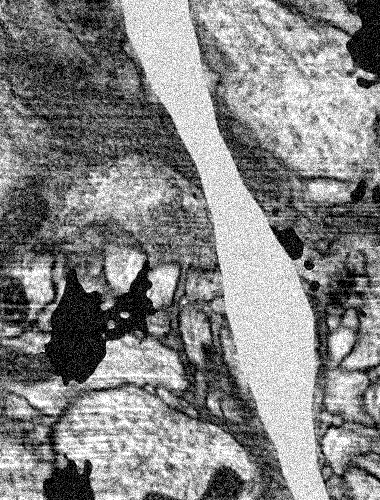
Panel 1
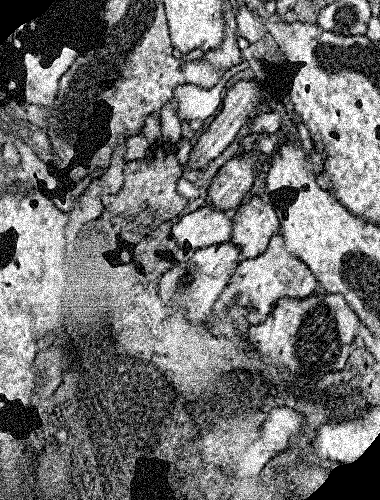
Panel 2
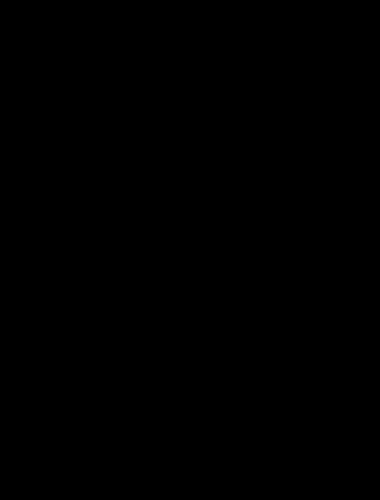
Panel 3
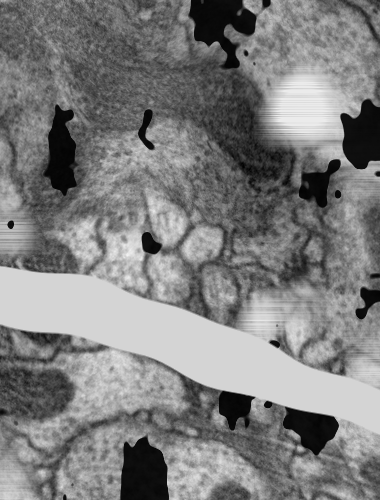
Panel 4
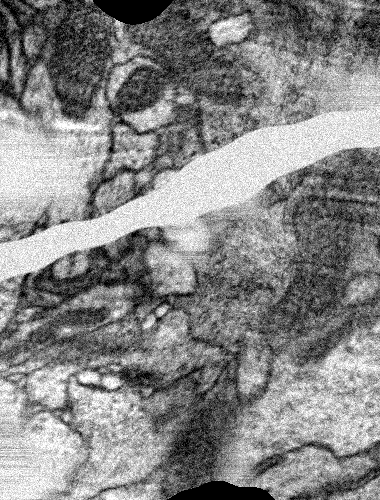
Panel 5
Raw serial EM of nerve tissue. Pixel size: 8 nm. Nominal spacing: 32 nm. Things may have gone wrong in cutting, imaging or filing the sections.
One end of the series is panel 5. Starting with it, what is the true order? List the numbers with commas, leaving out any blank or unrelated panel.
5, 1, 4, 2

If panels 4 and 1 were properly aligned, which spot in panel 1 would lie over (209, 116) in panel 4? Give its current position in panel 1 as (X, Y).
(172, 152)

